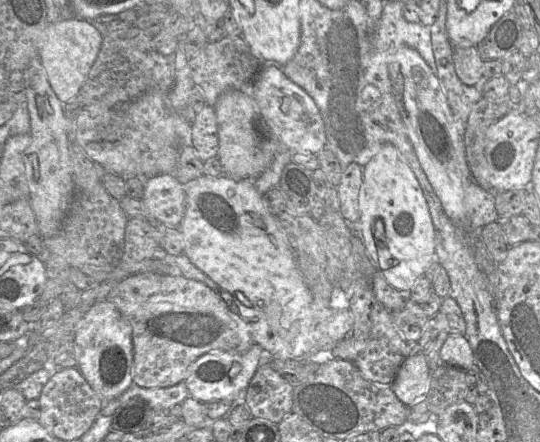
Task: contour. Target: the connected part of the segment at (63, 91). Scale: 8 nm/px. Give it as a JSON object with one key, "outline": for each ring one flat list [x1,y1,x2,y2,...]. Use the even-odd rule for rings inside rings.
{"outline":[[78,17,47,26,39,58,45,67,49,83,61,102,67,103,79,95,97,59,103,40,102,34,88,20]]}

